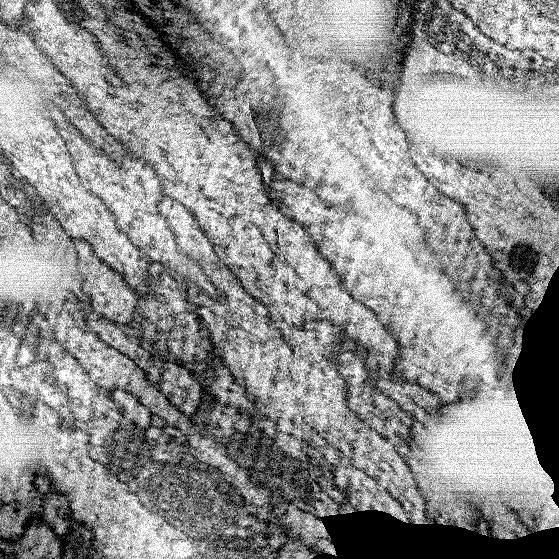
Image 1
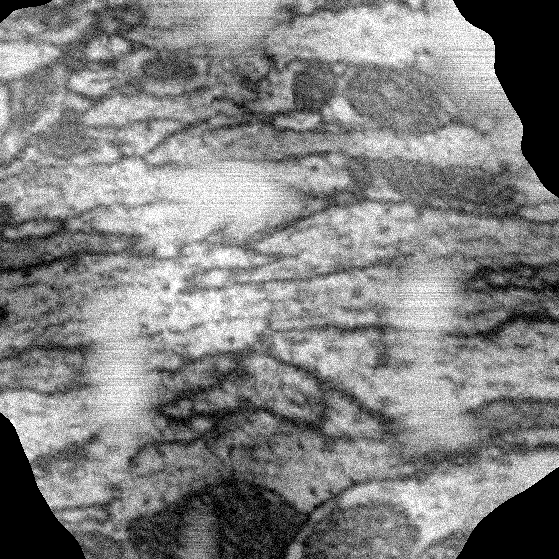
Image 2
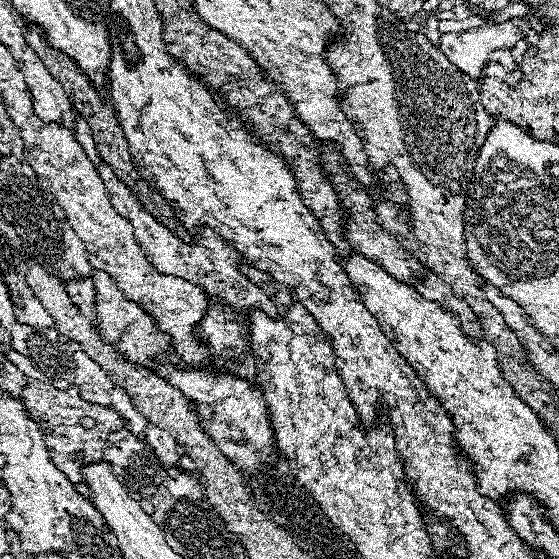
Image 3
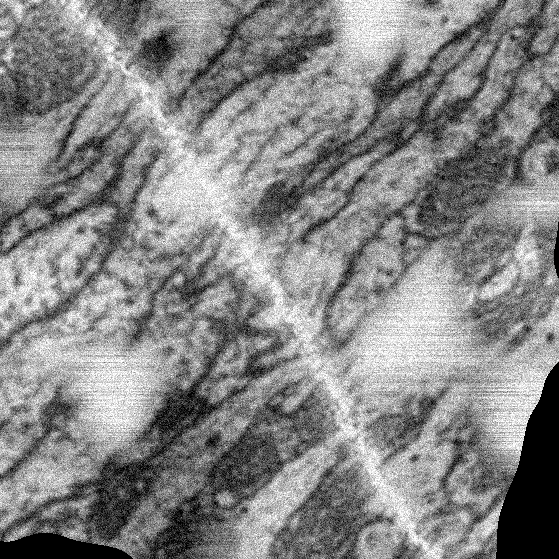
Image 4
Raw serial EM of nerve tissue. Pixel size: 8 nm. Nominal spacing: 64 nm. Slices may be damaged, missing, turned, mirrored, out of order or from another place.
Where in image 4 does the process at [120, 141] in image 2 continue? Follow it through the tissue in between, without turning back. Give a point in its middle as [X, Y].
[413, 244]

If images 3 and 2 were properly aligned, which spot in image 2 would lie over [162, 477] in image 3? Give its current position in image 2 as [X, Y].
[326, 100]

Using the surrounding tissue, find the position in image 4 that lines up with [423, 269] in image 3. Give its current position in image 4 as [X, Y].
[53, 189]

